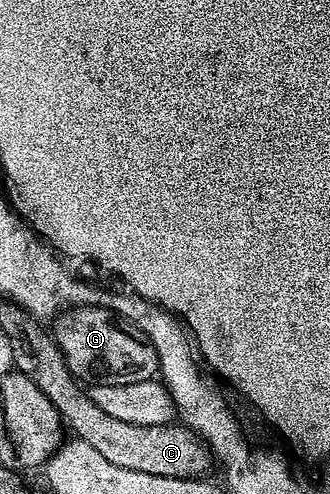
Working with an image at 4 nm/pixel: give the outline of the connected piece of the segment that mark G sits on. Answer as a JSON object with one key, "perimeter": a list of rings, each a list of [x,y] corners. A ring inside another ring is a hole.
{"perimeter":[[[103,306],[67,309],[55,321],[55,342],[72,375],[88,384],[120,385],[153,379],[160,368],[158,353],[138,327]]]}

